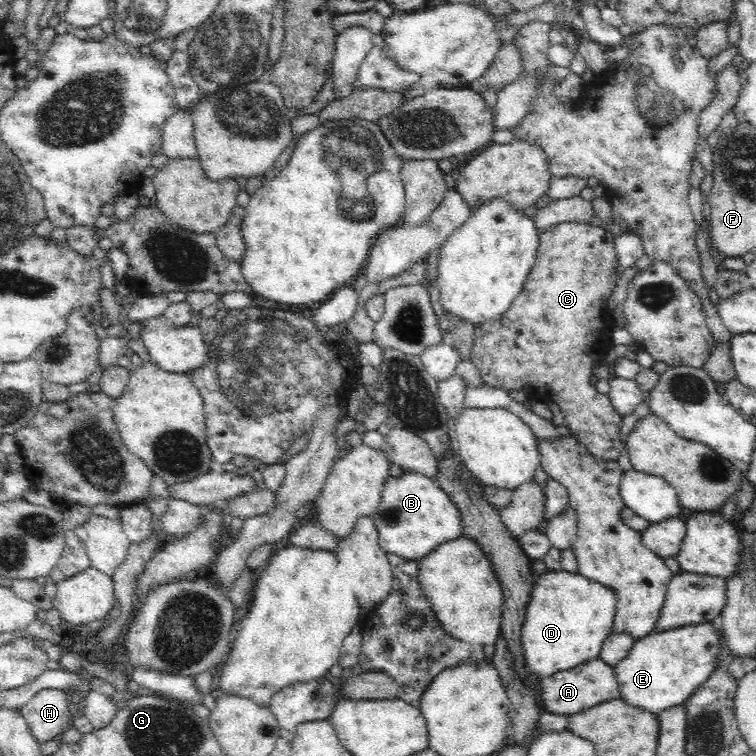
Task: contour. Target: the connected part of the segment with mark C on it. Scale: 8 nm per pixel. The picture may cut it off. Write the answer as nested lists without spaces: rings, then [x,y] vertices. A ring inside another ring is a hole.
[[[564,222],[552,226],[551,229],[546,229],[539,233],[539,246],[535,254],[535,263],[532,265],[529,276],[524,284],[524,289],[521,290],[518,297],[514,299],[512,307],[504,314],[504,317],[498,318],[496,321],[478,325],[474,329],[473,337],[474,344],[472,353],[470,353],[470,361],[476,365],[480,376],[484,379],[485,384],[491,385],[502,390],[524,390],[528,394],[534,394],[538,399],[550,398],[551,402],[556,402],[560,406],[562,413],[566,416],[566,421],[570,433],[576,437],[576,441],[580,441],[590,453],[595,457],[607,460],[617,461],[620,458],[622,450],[625,449],[624,442],[620,440],[620,426],[622,417],[614,411],[609,398],[606,394],[599,394],[599,392],[590,384],[592,377],[592,368],[598,364],[596,361],[596,354],[607,355],[606,350],[600,348],[612,348],[610,345],[610,337],[606,332],[610,326],[614,326],[613,319],[610,317],[607,300],[612,296],[612,292],[616,292],[617,284],[620,284],[620,274],[616,274],[616,255],[614,254],[614,236],[608,231],[607,227],[596,227],[586,223]]]

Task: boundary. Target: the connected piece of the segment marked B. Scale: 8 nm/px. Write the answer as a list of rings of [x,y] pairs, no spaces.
[[[403,472],[398,477],[388,476],[380,493],[379,507],[371,519],[379,536],[379,547],[383,548],[384,552],[400,556],[404,560],[416,561],[416,563],[423,560],[441,544],[456,540],[462,535],[459,509],[456,508],[454,501],[434,483],[434,479],[424,476],[423,473]]]

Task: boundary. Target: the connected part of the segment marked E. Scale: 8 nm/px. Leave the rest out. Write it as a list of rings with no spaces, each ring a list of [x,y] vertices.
[[[714,622],[652,632],[632,643],[631,650],[613,666],[621,699],[654,715],[682,705],[718,666],[719,637]]]

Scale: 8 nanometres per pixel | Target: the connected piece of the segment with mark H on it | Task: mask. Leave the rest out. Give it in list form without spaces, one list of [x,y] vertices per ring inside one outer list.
[[[45,688],[23,704],[20,712],[36,742],[44,744],[48,740],[54,740],[71,726],[71,709],[69,692]]]

